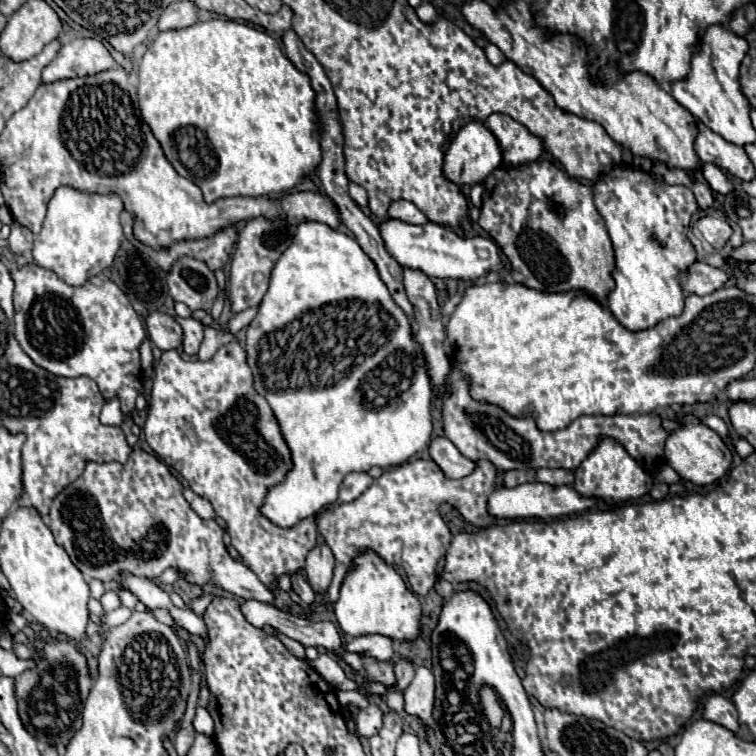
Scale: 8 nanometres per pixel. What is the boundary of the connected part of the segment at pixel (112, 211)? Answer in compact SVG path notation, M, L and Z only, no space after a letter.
M72 186L54 190L44 224L34 236L34 262L56 272L66 284L82 286L90 276L112 266L112 260L124 240L120 214L124 210L118 194L86 194Z

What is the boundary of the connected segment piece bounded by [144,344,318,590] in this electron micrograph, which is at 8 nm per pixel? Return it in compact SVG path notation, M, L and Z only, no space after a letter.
M224 344L210 360L206 362L200 362L200 360L194 360L194 358L184 358L182 354L178 354L176 350L164 350L158 364L154 366L154 384L152 384L152 394L150 394L150 402L148 402L148 418L146 418L146 424L144 424L144 436L146 436L146 442L150 444L150 448L158 454L158 458L162 462L166 462L168 466L174 466L190 484L192 492L196 492L198 496L206 498L212 502L216 514L228 524L228 534L232 538L232 546L240 552L242 556L242 564L250 570L254 570L254 574L270 588L274 590L276 588L276 576L280 574L290 574L290 572L298 572L304 568L306 564L306 554L310 548L316 546L318 542L318 532L316 532L316 518L318 514L314 514L314 518L304 518L302 522L294 524L292 528L280 528L272 522L268 522L268 518L260 512L262 504L264 504L264 498L266 494L278 486L286 474L290 472L290 466L292 466L292 456L290 456L290 448L286 446L286 440L282 438L282 432L280 432L280 426L278 426L278 420L274 418L274 412L272 408L268 406L266 398L262 398L256 390L254 390L254 376L250 372L250 366L246 362L246 350L240 346L240 344Z

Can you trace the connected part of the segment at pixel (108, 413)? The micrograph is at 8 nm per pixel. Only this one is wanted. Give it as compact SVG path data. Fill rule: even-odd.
M116 396L106 400L106 404L100 412L100 422L110 424L110 426L120 426L122 424L122 410L120 410L120 402L118 402Z

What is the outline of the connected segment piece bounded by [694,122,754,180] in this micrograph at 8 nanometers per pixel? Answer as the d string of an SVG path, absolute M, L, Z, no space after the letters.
M696 122L698 138L694 138L694 150L700 162L712 162L740 180L754 178L754 166L750 164L746 152L732 142L726 142L720 134L714 134L702 122Z

